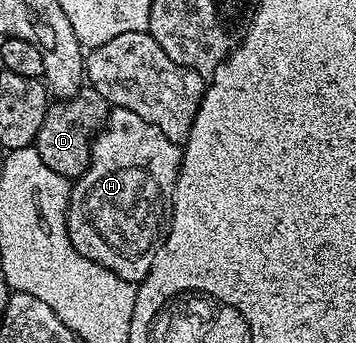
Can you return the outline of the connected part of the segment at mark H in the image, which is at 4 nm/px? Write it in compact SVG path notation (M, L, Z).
M113 107L105 126L97 132L89 148L89 167L75 180L69 192L65 224L71 245L83 257L111 269L129 283L140 284L147 277L154 254L169 230L173 213L173 190L181 172L182 148L172 143L131 109Z

